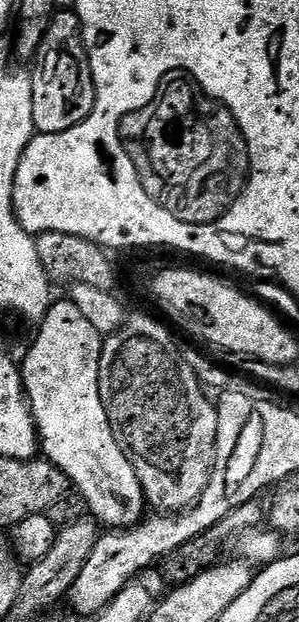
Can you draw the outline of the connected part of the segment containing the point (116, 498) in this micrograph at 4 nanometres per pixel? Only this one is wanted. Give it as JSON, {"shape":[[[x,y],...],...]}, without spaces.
{"shape":[[[69,299],[63,301],[55,300],[51,304],[50,309],[40,322],[38,334],[34,337],[34,342],[30,345],[30,350],[26,353],[26,358],[21,358],[20,368],[22,371],[22,385],[26,388],[26,399],[30,402],[30,410],[34,416],[34,425],[38,428],[38,440],[40,442],[41,452],[44,454],[45,460],[51,461],[56,467],[60,467],[60,471],[64,471],[64,475],[68,475],[71,486],[86,501],[86,508],[89,516],[97,521],[99,526],[105,527],[107,530],[130,529],[133,525],[137,525],[143,520],[144,512],[147,508],[146,497],[142,494],[140,487],[140,479],[136,475],[136,471],[132,467],[132,463],[128,463],[128,459],[124,455],[124,451],[118,446],[116,435],[110,426],[110,420],[106,414],[104,403],[100,399],[100,383],[98,382],[98,364],[100,363],[100,355],[102,354],[103,334],[96,331],[96,327],[92,327],[92,323],[88,323],[88,319],[80,311],[80,307],[76,307],[76,303]]]}

